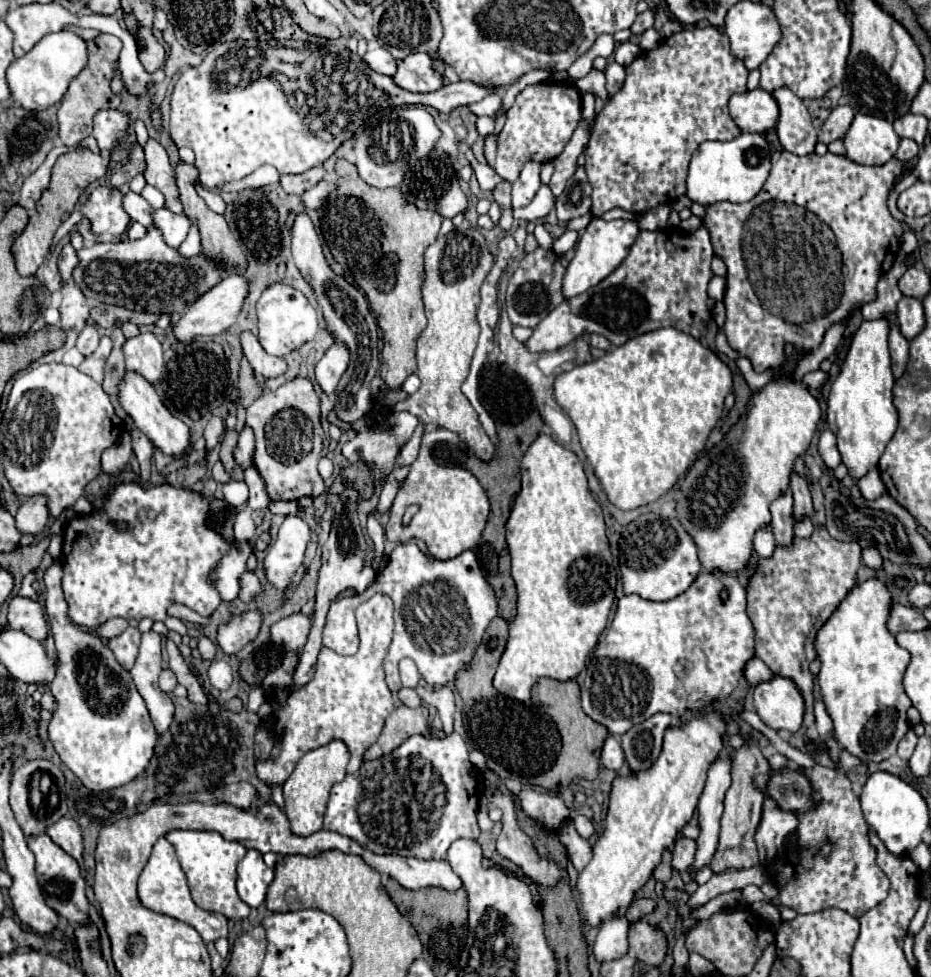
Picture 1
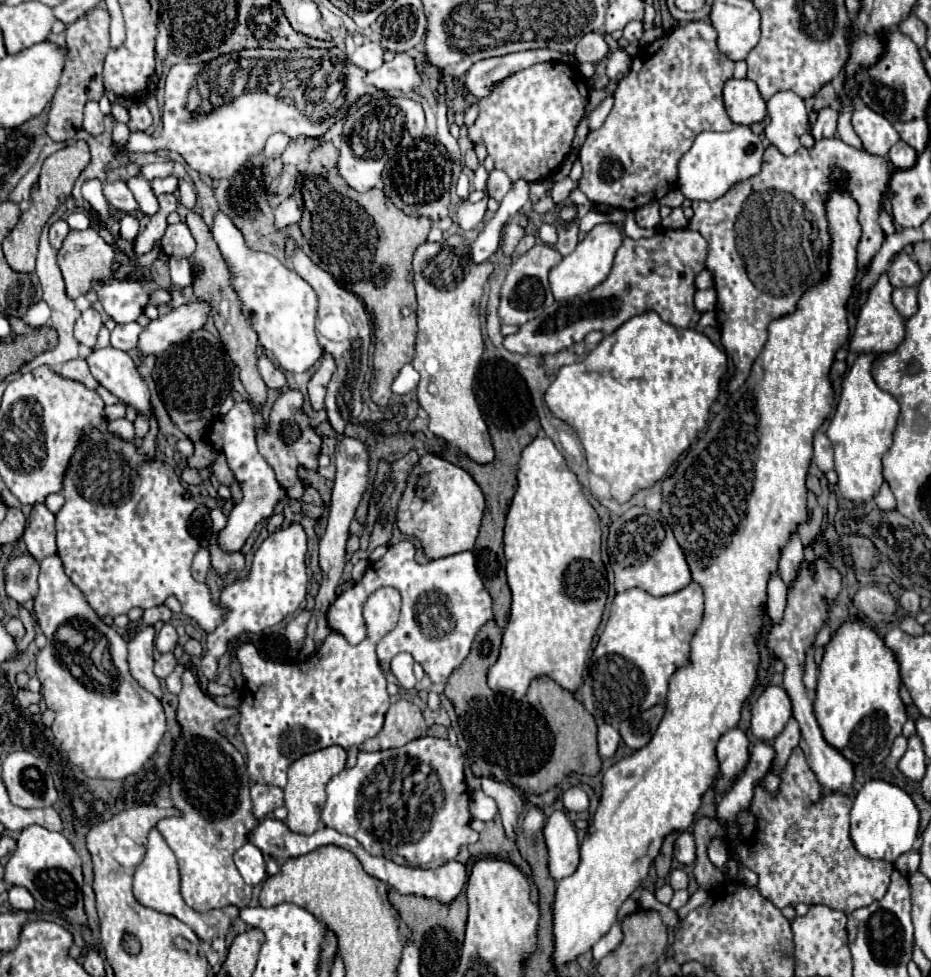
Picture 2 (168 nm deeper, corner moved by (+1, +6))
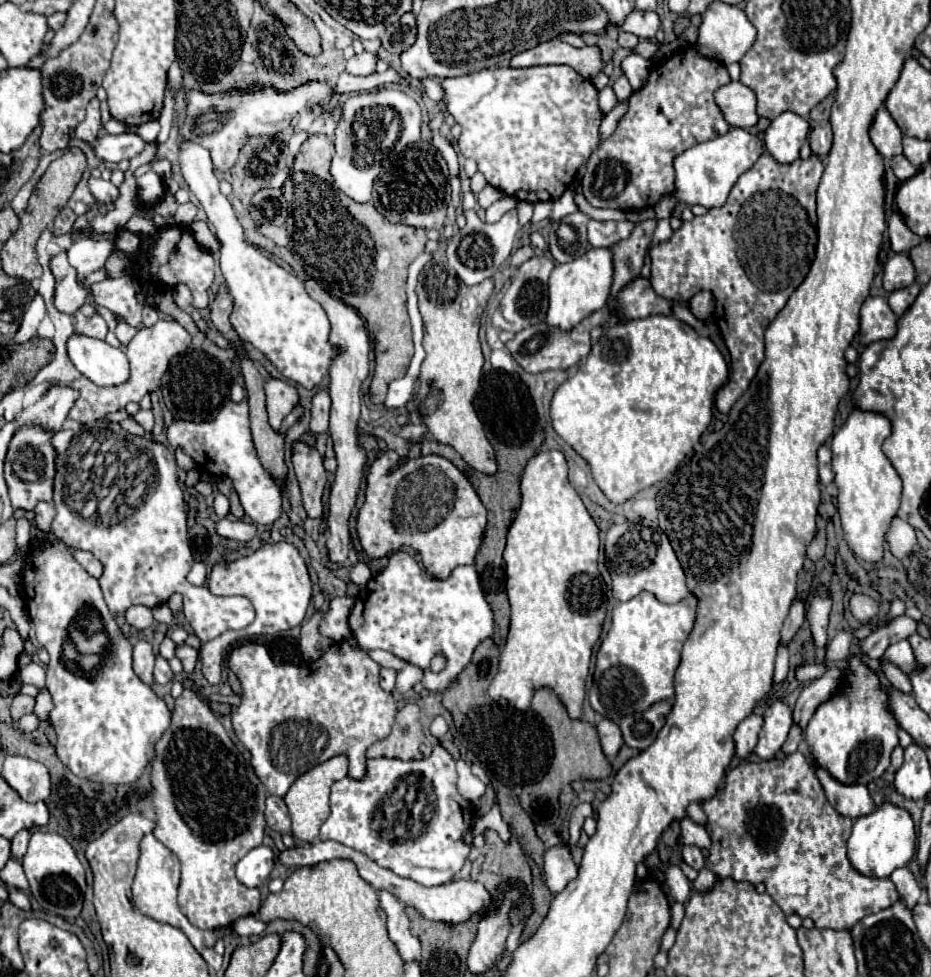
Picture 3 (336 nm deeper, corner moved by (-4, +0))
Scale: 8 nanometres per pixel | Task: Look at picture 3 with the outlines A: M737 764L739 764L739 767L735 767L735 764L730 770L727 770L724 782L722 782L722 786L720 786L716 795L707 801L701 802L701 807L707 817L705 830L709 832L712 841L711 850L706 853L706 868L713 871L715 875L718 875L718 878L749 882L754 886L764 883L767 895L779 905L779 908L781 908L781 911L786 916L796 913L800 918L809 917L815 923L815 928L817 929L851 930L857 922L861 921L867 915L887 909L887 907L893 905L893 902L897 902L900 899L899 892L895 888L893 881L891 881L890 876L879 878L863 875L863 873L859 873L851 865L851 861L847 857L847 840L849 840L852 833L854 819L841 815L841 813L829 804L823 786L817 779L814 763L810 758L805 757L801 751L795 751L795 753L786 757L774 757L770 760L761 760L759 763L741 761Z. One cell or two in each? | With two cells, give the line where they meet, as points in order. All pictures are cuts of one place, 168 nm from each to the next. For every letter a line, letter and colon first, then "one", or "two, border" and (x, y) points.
A: one

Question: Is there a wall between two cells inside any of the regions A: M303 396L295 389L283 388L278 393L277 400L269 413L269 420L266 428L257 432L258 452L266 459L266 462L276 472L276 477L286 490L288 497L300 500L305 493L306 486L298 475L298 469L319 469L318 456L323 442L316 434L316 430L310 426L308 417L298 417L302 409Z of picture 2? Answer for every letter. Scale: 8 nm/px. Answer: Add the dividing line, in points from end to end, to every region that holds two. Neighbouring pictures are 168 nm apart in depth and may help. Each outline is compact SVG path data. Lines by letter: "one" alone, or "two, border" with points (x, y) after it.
A: one

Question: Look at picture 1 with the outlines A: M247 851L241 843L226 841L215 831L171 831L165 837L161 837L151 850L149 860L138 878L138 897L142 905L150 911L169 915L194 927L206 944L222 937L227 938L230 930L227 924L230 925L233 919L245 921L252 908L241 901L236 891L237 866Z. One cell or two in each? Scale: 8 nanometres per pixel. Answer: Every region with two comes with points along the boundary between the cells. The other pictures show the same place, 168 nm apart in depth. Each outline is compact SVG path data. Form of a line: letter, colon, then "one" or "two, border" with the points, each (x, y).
A: two, border (165, 837), (174, 848), (186, 877), (191, 898), (205, 910), (221, 912), (229, 922)

